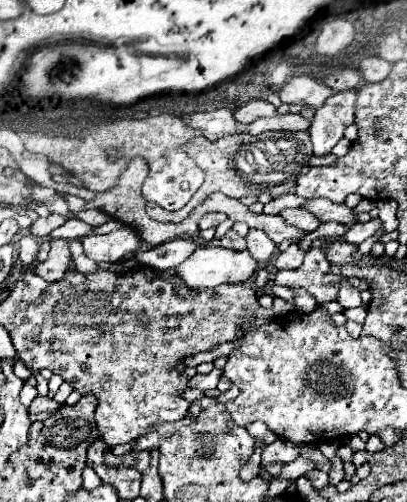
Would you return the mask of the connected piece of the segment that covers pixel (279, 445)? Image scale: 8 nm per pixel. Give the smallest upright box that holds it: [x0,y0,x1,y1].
[259,438,299,480]

